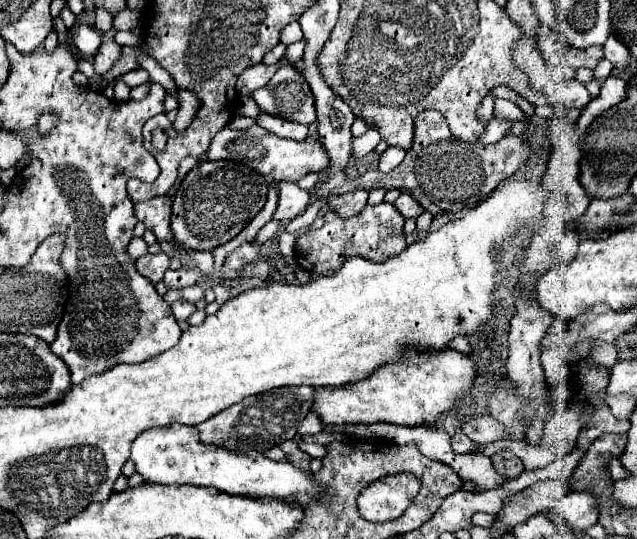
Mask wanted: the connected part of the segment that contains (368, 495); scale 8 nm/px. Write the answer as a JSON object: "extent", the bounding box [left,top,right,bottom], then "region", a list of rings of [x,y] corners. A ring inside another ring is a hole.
{"extent":[358,475,418,523],"region":[[[390,475],[374,481],[358,495],[358,509],[364,519],[384,523],[398,519],[418,493],[418,479],[410,475]]]}

